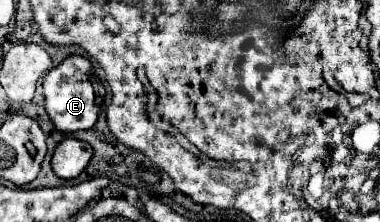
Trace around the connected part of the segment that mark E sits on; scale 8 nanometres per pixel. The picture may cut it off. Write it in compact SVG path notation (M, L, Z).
M69 56L59 66L51 68L43 80L45 92L45 110L51 116L53 124L61 132L89 130L99 118L99 96L91 78L91 62L83 56Z

